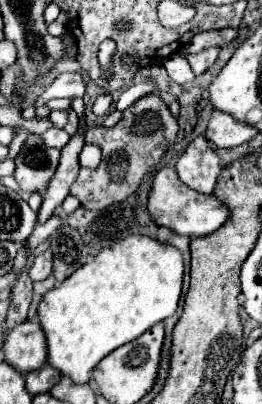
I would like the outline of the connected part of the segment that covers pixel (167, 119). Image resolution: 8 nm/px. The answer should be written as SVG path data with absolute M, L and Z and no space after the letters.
M154 93L140 97L122 113L122 119L112 129L92 127L86 131L86 143L94 143L102 149L102 161L96 169L82 167L70 193L78 197L86 209L104 209L124 201L140 187L144 175L160 163L168 145L174 143L176 133L178 123L170 115L164 99Z

